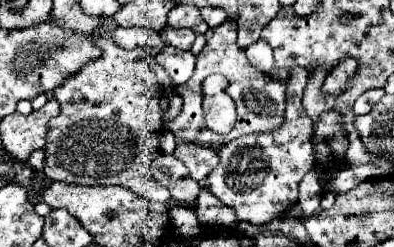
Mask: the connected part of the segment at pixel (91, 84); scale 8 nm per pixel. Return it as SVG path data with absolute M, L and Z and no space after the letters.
M106 18L104 24L92 32L96 46L102 48L104 54L88 62L78 74L52 92L62 112L48 122L44 174L50 180L84 186L118 184L146 200L168 202L170 192L160 186L150 172L150 164L162 154L162 110L158 104L162 88L156 82L154 64L146 50L118 48L110 36L118 24L108 22L114 20Z

